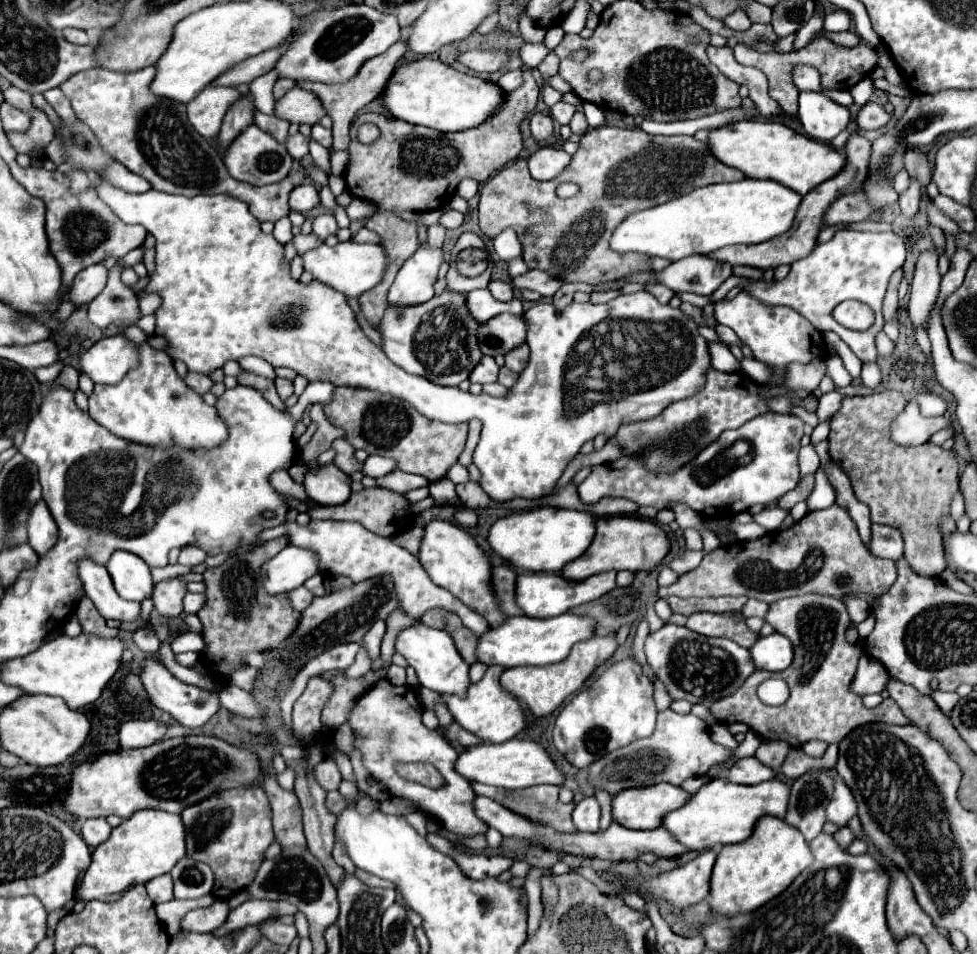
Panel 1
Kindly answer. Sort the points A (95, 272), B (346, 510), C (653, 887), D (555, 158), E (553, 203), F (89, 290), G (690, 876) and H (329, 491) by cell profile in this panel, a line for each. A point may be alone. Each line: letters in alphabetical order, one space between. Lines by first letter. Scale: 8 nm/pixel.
A F
B
C G
D
E
H

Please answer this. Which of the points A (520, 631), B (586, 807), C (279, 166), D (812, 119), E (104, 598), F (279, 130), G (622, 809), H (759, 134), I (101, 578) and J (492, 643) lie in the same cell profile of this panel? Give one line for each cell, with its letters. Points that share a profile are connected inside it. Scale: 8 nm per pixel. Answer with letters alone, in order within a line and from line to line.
A J
B
C
D
E I
F
G
H

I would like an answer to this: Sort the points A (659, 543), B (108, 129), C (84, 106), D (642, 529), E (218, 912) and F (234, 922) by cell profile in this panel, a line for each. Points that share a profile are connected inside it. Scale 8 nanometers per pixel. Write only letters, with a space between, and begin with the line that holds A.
A D
B C
E
F

